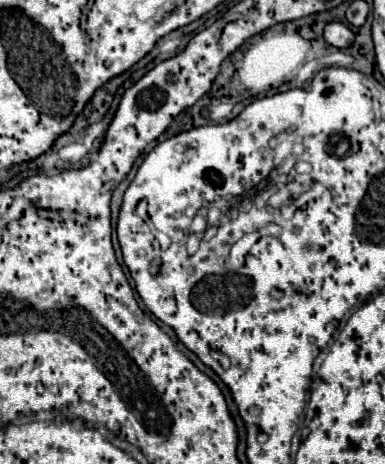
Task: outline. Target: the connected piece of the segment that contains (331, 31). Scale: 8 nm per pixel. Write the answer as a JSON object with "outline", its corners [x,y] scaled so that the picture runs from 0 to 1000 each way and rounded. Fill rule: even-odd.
{"outline":[[[862,45],[847,54],[842,63],[842,84],[868,97],[868,101],[904,101],[919,93],[919,71],[909,67],[909,58],[899,58],[894,50],[878,50],[878,45]]]}

